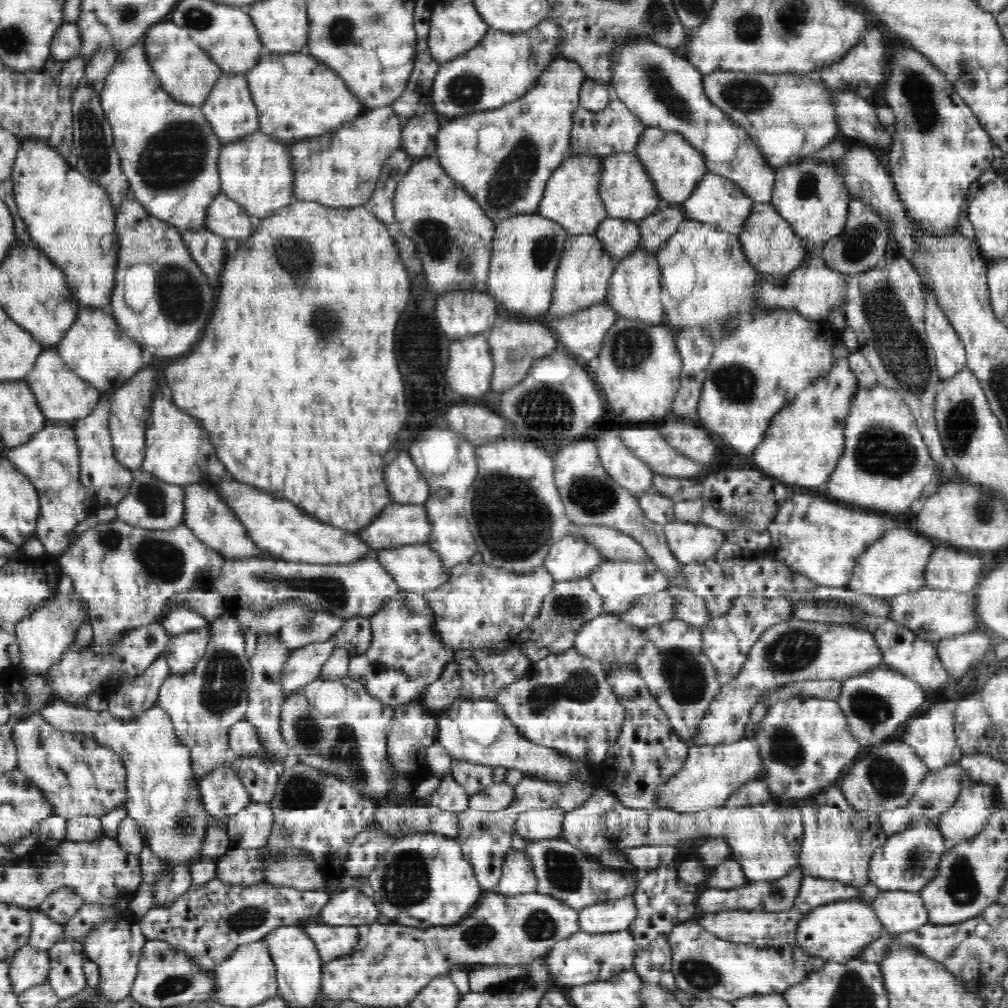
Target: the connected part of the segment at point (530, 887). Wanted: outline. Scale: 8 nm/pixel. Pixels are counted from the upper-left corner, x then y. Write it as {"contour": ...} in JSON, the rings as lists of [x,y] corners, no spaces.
{"contour":[[[514,848],[508,851],[504,860],[500,880],[494,885],[493,891],[508,896],[526,894],[537,889],[538,879],[533,865],[525,850]]]}

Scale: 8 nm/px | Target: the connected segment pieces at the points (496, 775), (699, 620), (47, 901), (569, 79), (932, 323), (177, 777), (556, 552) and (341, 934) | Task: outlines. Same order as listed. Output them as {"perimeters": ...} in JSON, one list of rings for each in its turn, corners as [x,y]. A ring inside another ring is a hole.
{"perimeters":[[[[456,759],[450,771],[456,782],[464,787],[469,795],[474,795],[504,781],[507,770],[505,766],[482,766]]],[[[669,586],[670,595],[676,599],[674,606],[674,619],[686,622],[699,629],[705,629],[710,624],[710,615],[704,600],[696,594],[677,586]]],[[[66,887],[55,890],[39,904],[38,909],[47,914],[54,922],[65,925],[74,918],[80,908],[86,904],[80,894]]],[[[556,58],[542,71],[534,88],[518,100],[508,102],[498,109],[484,110],[468,117],[452,118],[449,124],[439,129],[434,156],[438,159],[440,167],[478,202],[486,216],[496,225],[506,218],[536,213],[544,196],[546,183],[550,181],[554,170],[571,156],[572,116],[574,110],[580,107],[580,89],[585,78],[584,69],[577,62]],[[482,126],[496,126],[502,130],[504,144],[496,154],[484,154],[478,148],[478,130]]],[[[923,284],[926,301],[925,331],[935,357],[940,381],[952,378],[967,366],[963,340],[946,318],[933,292]]],[[[55,701],[46,705],[45,707],[42,707],[39,710],[39,713],[42,715],[42,718],[44,718],[44,721],[46,721],[48,725],[54,727],[54,729],[58,731],[66,731],[66,733],[90,734],[92,737],[94,737],[94,739],[96,739],[96,741],[98,741],[98,744],[107,746],[108,748],[111,748],[116,754],[118,754],[118,756],[122,759],[127,772],[127,800],[125,802],[125,807],[128,813],[128,817],[133,818],[136,823],[138,823],[138,829],[140,829],[140,833],[142,833],[142,836],[144,836],[145,844],[150,847],[150,850],[154,852],[156,856],[160,857],[160,859],[165,862],[170,862],[170,867],[175,867],[176,865],[190,867],[192,862],[196,863],[200,860],[203,860],[200,854],[200,849],[202,846],[202,841],[206,836],[207,824],[209,823],[209,820],[212,818],[212,816],[209,816],[209,814],[206,812],[205,806],[201,802],[201,797],[198,791],[199,778],[195,776],[193,770],[191,769],[189,748],[183,744],[180,744],[180,741],[178,741],[178,737],[176,737],[176,733],[174,733],[174,725],[172,725],[172,720],[162,707],[156,704],[153,707],[150,707],[148,710],[145,710],[142,714],[139,714],[131,722],[112,721],[110,714],[107,711],[88,710],[60,701]]],[[[571,533],[554,542],[548,551],[543,565],[555,582],[588,577],[602,561],[606,561],[595,546]]],[[[309,919],[302,927],[315,942],[323,962],[348,956],[353,953],[358,942],[356,926],[330,926],[318,922],[317,919]]]]}

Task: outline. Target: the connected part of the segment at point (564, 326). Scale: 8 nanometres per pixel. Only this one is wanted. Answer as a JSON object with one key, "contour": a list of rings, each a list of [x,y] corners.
{"contour":[[[602,302],[560,318],[555,333],[575,359],[590,361],[598,356],[605,334],[618,318],[617,312]]]}

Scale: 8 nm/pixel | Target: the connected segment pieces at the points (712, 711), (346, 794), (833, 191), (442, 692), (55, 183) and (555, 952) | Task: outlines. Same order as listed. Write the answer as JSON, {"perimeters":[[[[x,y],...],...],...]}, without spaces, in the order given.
{"perimeters":[[[[788,619],[770,626],[760,640],[752,645],[739,674],[730,683],[721,685],[718,696],[714,698],[706,711],[704,718],[698,725],[698,732],[689,747],[705,745],[728,745],[739,742],[744,738],[744,728],[750,720],[750,709],[764,698],[766,692],[778,687],[783,687],[794,682],[822,681],[833,679],[844,681],[857,676],[859,673],[867,673],[882,666],[882,653],[874,641],[874,635],[866,630],[852,629],[849,624],[820,623],[804,620]]],[[[295,761],[283,768],[269,805],[274,820],[267,852],[276,856],[284,848],[305,850],[321,868],[325,881],[346,875],[344,862],[352,841],[375,823],[377,808],[377,802],[362,795],[352,783]]],[[[811,157],[797,164],[784,165],[776,169],[771,205],[784,220],[788,221],[794,234],[802,241],[808,254],[816,246],[825,246],[838,234],[842,234],[848,216],[851,198],[844,188],[842,166],[837,163],[817,163]]],[[[516,644],[504,650],[496,650],[494,654],[482,649],[460,650],[453,655],[438,680],[427,686],[424,696],[425,706],[431,708],[430,710],[440,710],[454,704],[460,698],[494,699],[503,688],[526,675],[531,664],[532,662],[516,647]]],[[[40,141],[20,143],[11,175],[17,215],[26,223],[32,243],[64,274],[67,285],[82,308],[100,308],[110,302],[117,265],[118,236],[115,236],[116,211],[106,190],[70,167],[57,150]]],[[[628,929],[604,934],[578,931],[557,942],[545,955],[550,978],[566,989],[591,982],[605,981],[633,968],[637,946]]]]}

